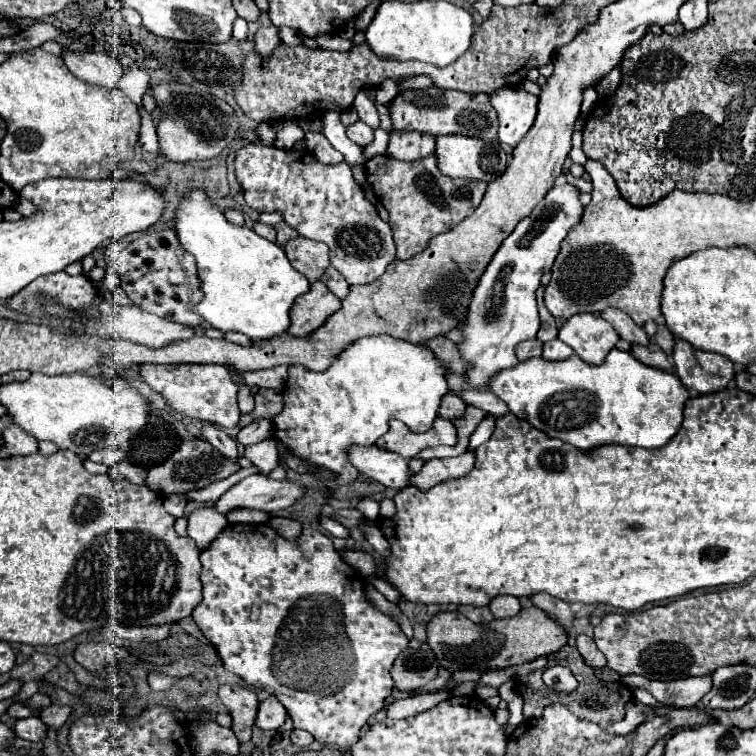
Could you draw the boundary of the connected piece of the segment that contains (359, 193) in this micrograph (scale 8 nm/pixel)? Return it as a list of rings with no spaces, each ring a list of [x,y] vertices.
[[[245,144],[237,150],[235,158],[235,174],[243,186],[245,202],[259,212],[281,210],[285,222],[295,228],[301,236],[325,242],[331,250],[331,266],[335,266],[349,284],[369,284],[377,280],[395,260],[395,242],[387,222],[383,222],[377,214],[377,208],[365,200],[363,188],[353,180],[351,168],[343,162],[337,166],[325,166],[313,158],[311,152],[297,150],[279,150],[275,146],[259,146]]]

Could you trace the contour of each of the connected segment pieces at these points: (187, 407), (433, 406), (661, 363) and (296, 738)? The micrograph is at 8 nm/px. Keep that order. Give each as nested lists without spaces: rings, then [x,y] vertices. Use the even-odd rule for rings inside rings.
[[[139,364],[143,380],[159,392],[169,408],[181,416],[189,416],[201,422],[211,422],[219,428],[235,428],[239,422],[237,384],[221,364]]]
[[[367,336],[345,348],[325,372],[311,372],[299,364],[289,368],[289,378],[283,388],[283,410],[273,418],[273,436],[275,440],[283,442],[291,454],[313,468],[311,476],[315,480],[319,480],[319,468],[333,472],[335,478],[325,480],[323,484],[335,490],[359,478],[357,470],[347,458],[347,450],[351,446],[373,446],[375,440],[389,430],[391,418],[405,422],[413,432],[427,432],[437,418],[441,396],[447,392],[445,368],[439,364],[439,360],[435,360],[429,348],[409,344],[405,340],[395,340],[393,336]]]
[[[647,344],[647,346],[633,346],[631,348],[631,354],[639,360],[639,362],[643,362],[643,364],[647,364],[647,366],[651,366],[651,368],[657,368],[657,370],[665,370],[665,372],[673,372],[675,370],[675,366],[673,366],[673,360],[657,346],[657,344]]]
[[[293,730],[291,732],[291,742],[295,744],[295,746],[299,746],[299,748],[307,748],[307,746],[311,746],[313,744],[313,736],[307,732],[307,730]]]

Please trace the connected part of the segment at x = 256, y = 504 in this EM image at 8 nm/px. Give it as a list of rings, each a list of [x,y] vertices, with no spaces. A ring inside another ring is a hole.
[[[253,474],[243,478],[233,488],[229,488],[219,500],[213,502],[213,508],[217,508],[217,512],[221,514],[239,508],[251,508],[251,510],[275,514],[279,510],[289,508],[301,496],[303,496],[303,488],[299,484],[293,484],[289,480],[277,482],[273,478]]]

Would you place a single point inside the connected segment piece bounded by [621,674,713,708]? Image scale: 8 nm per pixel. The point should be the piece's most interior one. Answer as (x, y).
(685, 692)

